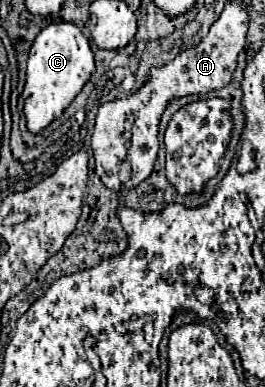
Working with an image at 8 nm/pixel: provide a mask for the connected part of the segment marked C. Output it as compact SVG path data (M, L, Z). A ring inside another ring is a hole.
M51 23L47 25L31 45L29 61L27 61L27 83L23 89L25 99L25 117L27 127L31 133L39 133L45 129L55 117L59 117L83 85L89 81L91 73L95 71L93 53L89 41L85 39L83 31L75 23Z

